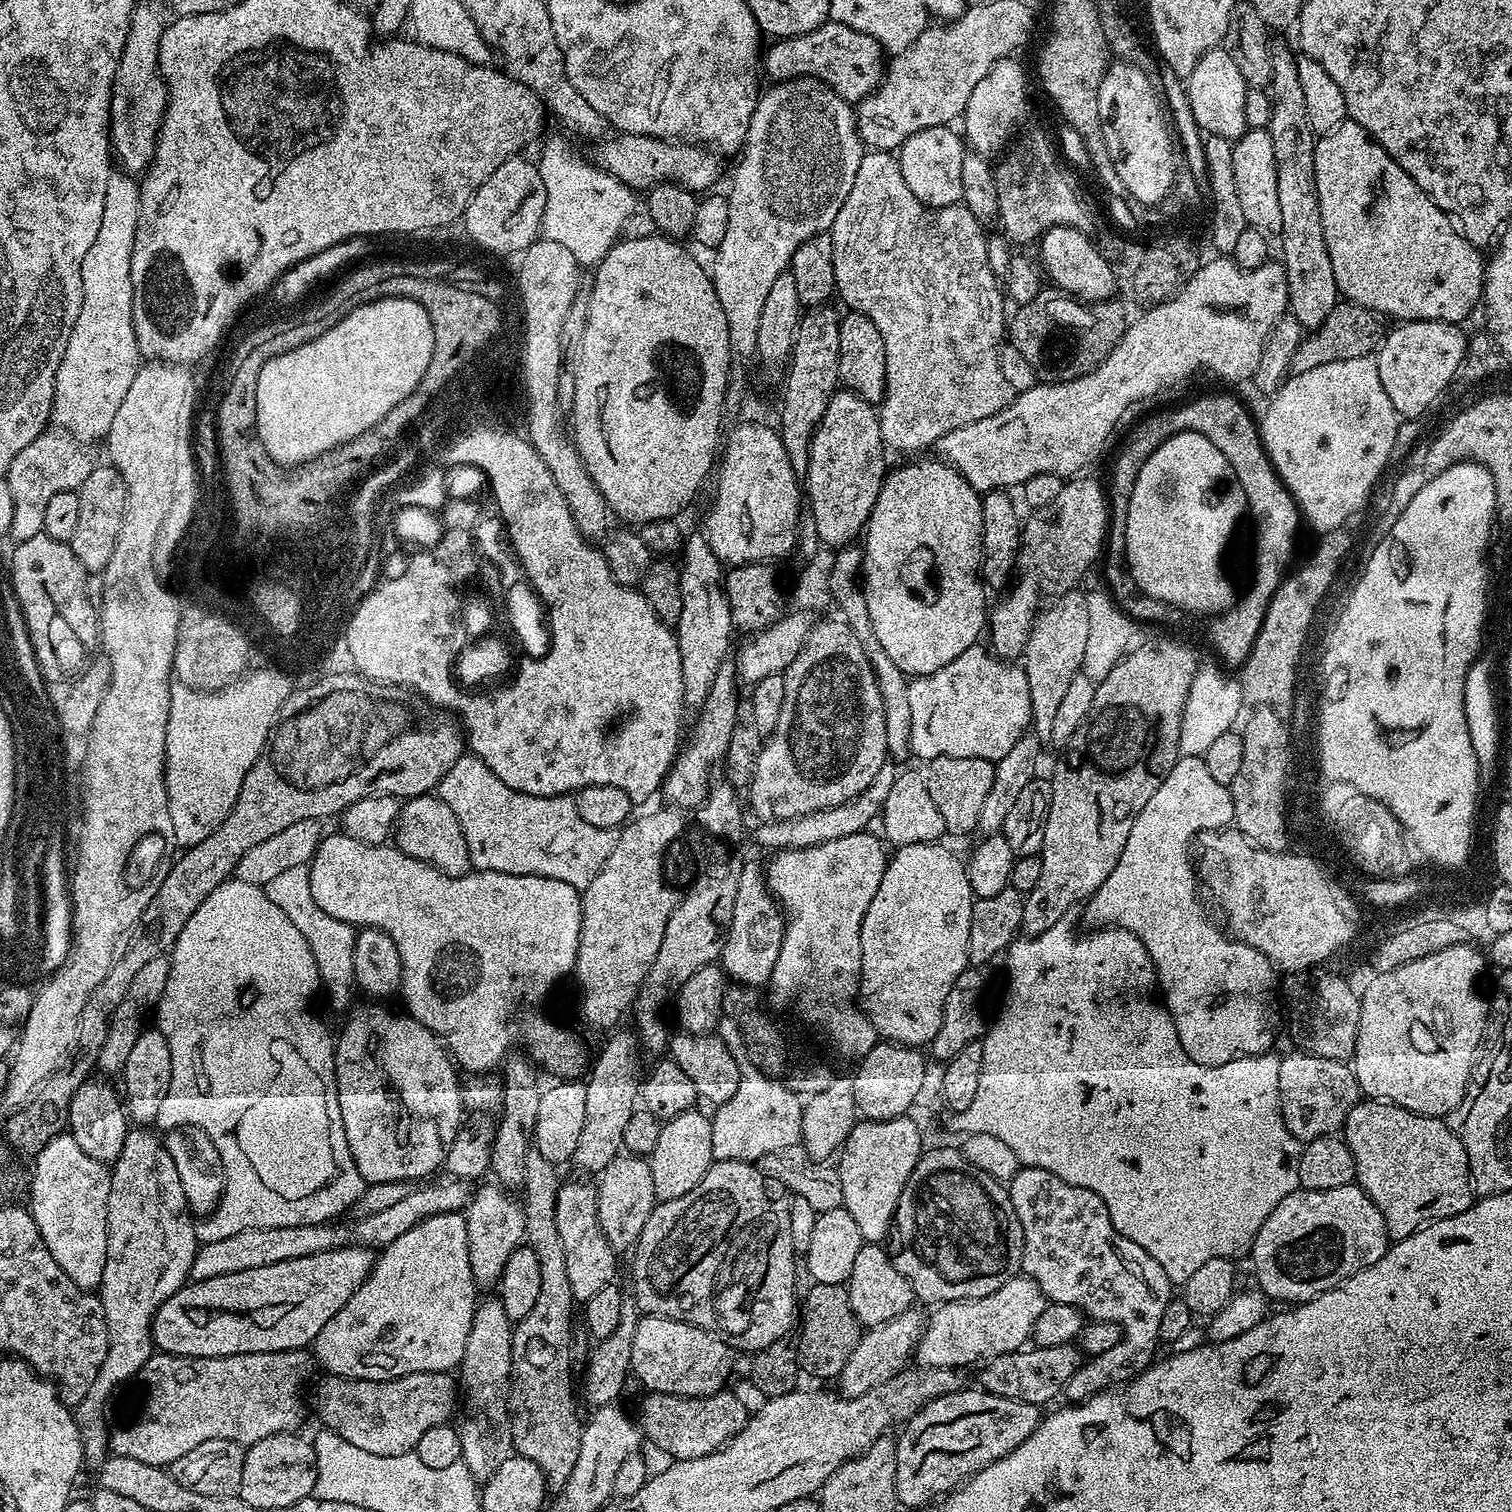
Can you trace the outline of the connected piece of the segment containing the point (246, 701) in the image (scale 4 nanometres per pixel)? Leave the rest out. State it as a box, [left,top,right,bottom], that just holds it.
[164,666,289,846]

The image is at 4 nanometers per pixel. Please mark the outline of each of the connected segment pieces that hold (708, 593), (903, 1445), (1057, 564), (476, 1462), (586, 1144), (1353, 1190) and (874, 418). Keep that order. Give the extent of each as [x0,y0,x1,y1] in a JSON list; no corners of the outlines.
[[674,535,734,706],[895,1386,1042,1508],[986,478,1110,658],[458,1298,514,1482],[571,1031,642,1174],[1250,1182,1389,1306],[802,390,886,550]]

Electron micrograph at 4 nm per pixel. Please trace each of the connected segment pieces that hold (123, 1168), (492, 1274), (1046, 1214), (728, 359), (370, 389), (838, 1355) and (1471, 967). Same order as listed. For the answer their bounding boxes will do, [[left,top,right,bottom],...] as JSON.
[[74,1126,198,1466],[464,1182,525,1286],[1006,1167,1174,1402],[570,234,734,526],[255,296,437,466],[798,1284,862,1380],[1350,944,1490,1118]]

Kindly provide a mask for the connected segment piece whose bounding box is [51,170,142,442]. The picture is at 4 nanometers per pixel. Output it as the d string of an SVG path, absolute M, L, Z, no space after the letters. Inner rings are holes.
M116 170L110 182L106 182L102 227L90 250L86 250L86 258L82 258L82 310L78 310L78 322L70 330L70 342L66 342L66 354L62 354L56 375L51 423L81 442L103 441L107 437L110 422L114 422L126 390L134 386L134 378L142 367L138 338L134 338L134 286L130 282L130 254L134 254L134 234L140 217L140 184L132 180L135 179L131 175Z

